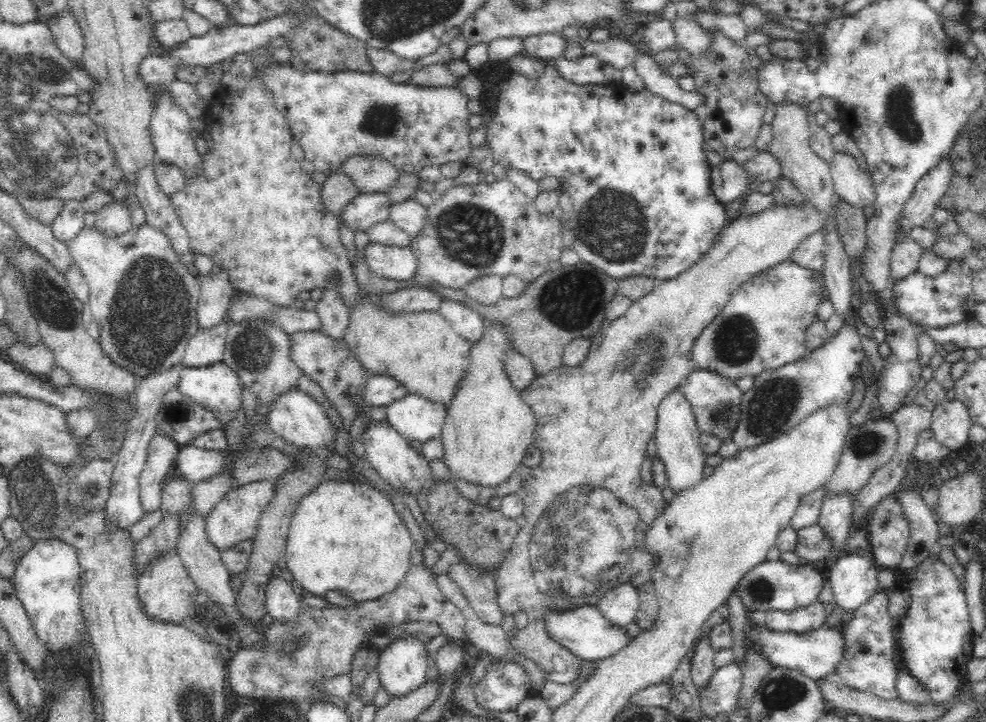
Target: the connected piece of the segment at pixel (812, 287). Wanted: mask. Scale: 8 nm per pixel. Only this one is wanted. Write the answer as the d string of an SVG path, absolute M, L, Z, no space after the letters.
M792 260L779 262L752 276L732 293L720 314L696 337L692 347L695 367L718 373L735 382L740 377L755 377L762 371L796 362L807 353L806 329L817 316L816 310L822 302L824 290L823 271L804 268Z

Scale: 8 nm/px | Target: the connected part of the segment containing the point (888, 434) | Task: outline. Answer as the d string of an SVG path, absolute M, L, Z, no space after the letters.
M890 418L867 420L861 426L851 426L845 436L838 464L821 486L825 496L857 493L881 466L890 462L896 452L897 440L898 431Z

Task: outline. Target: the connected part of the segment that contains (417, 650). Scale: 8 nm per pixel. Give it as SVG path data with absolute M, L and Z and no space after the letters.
M408 635L393 641L380 651L378 678L391 697L406 696L426 681L428 645Z

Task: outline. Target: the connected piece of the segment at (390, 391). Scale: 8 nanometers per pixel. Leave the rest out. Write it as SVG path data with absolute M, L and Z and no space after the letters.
M368 374L365 379L366 384L364 384L362 401L369 407L387 407L408 393L408 391L404 389L404 386L396 381L395 378L392 378L392 376Z

